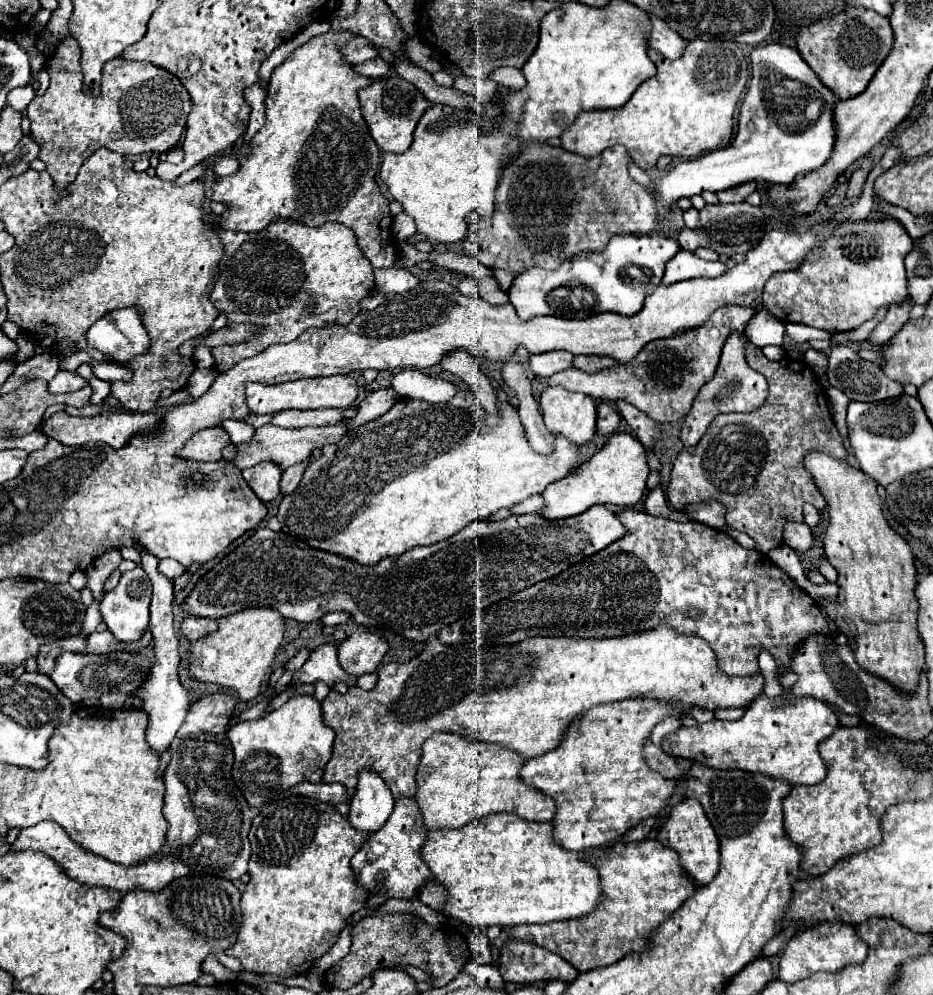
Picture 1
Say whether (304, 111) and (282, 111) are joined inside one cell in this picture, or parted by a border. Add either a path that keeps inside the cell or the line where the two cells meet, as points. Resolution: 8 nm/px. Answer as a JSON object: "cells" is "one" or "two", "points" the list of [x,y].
{"cells":"one","points":[[293,112]]}

